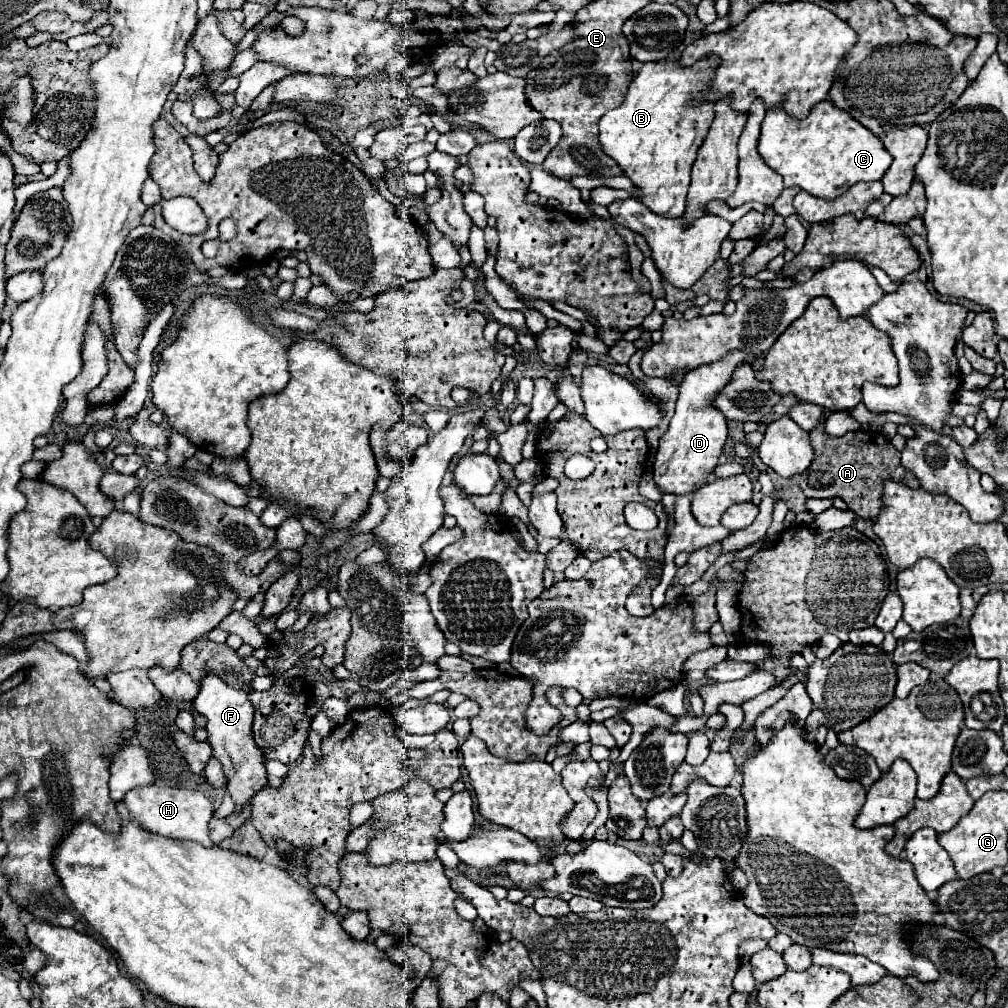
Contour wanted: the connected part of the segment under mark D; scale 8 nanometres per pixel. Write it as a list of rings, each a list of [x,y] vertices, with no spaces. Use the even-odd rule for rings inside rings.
[[[730,352],[730,356],[724,356],[714,364],[698,366],[684,376],[684,382],[680,384],[676,412],[670,420],[668,432],[660,438],[654,460],[654,482],[662,494],[684,496],[708,484],[708,476],[718,466],[718,458],[728,436],[726,418],[722,416],[722,412],[714,410],[712,400],[726,386],[736,364],[742,364],[744,358],[746,356],[742,356],[742,352]]]

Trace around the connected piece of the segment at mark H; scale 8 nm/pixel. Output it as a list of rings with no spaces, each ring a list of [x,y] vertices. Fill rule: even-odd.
[[[150,784],[146,788],[134,788],[124,798],[126,808],[130,810],[130,818],[136,820],[144,830],[176,838],[176,840],[194,840],[202,846],[212,846],[212,840],[208,836],[208,822],[214,814],[212,802],[202,794],[186,788],[162,788],[156,784]]]

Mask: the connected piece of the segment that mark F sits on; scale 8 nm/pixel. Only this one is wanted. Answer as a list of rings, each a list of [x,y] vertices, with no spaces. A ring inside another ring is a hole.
[[[210,674],[202,680],[200,692],[194,698],[194,708],[208,718],[208,724],[206,724],[208,744],[212,748],[212,756],[222,762],[222,768],[226,774],[226,790],[230,792],[236,804],[234,814],[240,814],[244,806],[250,804],[254,792],[268,786],[264,756],[252,738],[254,708],[248,700],[248,694],[242,690],[230,688],[228,684],[224,684],[224,680]]]

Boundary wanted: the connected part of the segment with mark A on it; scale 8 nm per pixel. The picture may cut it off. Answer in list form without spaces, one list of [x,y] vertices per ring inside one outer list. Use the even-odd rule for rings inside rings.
[[[818,426],[810,432],[816,460],[798,478],[798,484],[808,498],[842,498],[854,514],[862,516],[864,520],[874,520],[882,506],[882,482],[886,478],[904,482],[912,488],[920,486],[920,480],[902,466],[900,452],[882,432],[858,430],[848,432],[842,438],[828,438],[824,442],[822,436],[824,426]]]

